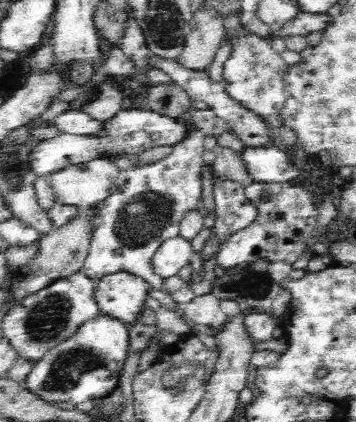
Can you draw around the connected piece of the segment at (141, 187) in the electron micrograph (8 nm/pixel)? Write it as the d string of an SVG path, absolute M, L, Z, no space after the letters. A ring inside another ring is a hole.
M194 128L191 130L191 140L174 146L173 152L155 164L141 165L137 168L120 170L115 192L107 202L90 212L87 218L88 252L84 258L81 272L96 281L111 272L128 270L142 276L153 289L162 290L163 279L153 272L150 260L159 245L167 238L177 237L180 234L181 219L202 200L201 170L203 170L203 142L204 137Z

